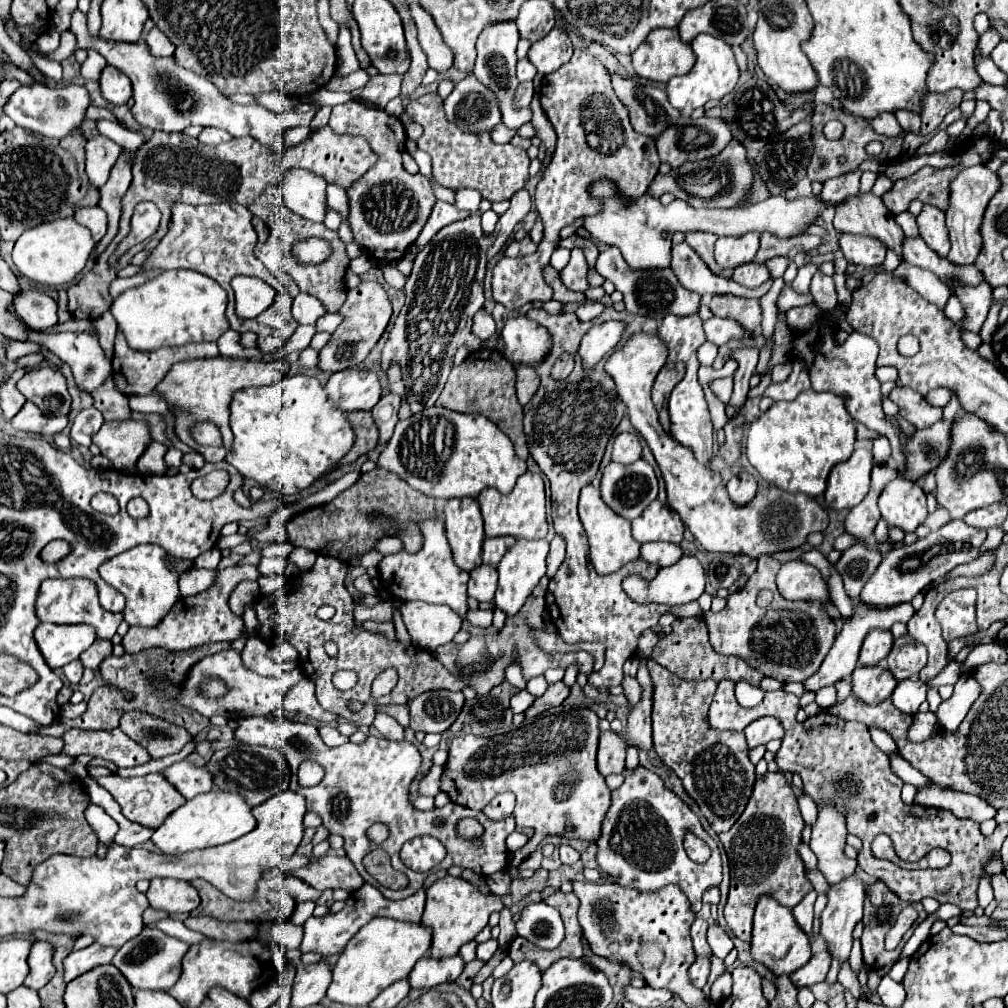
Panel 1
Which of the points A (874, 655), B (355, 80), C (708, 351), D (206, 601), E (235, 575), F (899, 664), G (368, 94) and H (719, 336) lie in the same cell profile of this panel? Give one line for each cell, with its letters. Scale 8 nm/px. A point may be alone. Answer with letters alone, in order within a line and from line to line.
A
B
C
D E
F
G
H

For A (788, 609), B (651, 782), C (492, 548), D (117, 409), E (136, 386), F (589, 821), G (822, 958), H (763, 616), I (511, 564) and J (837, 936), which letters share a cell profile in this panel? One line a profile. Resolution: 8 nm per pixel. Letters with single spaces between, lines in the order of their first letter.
A H
B
C
D
E
F
G
I
J

